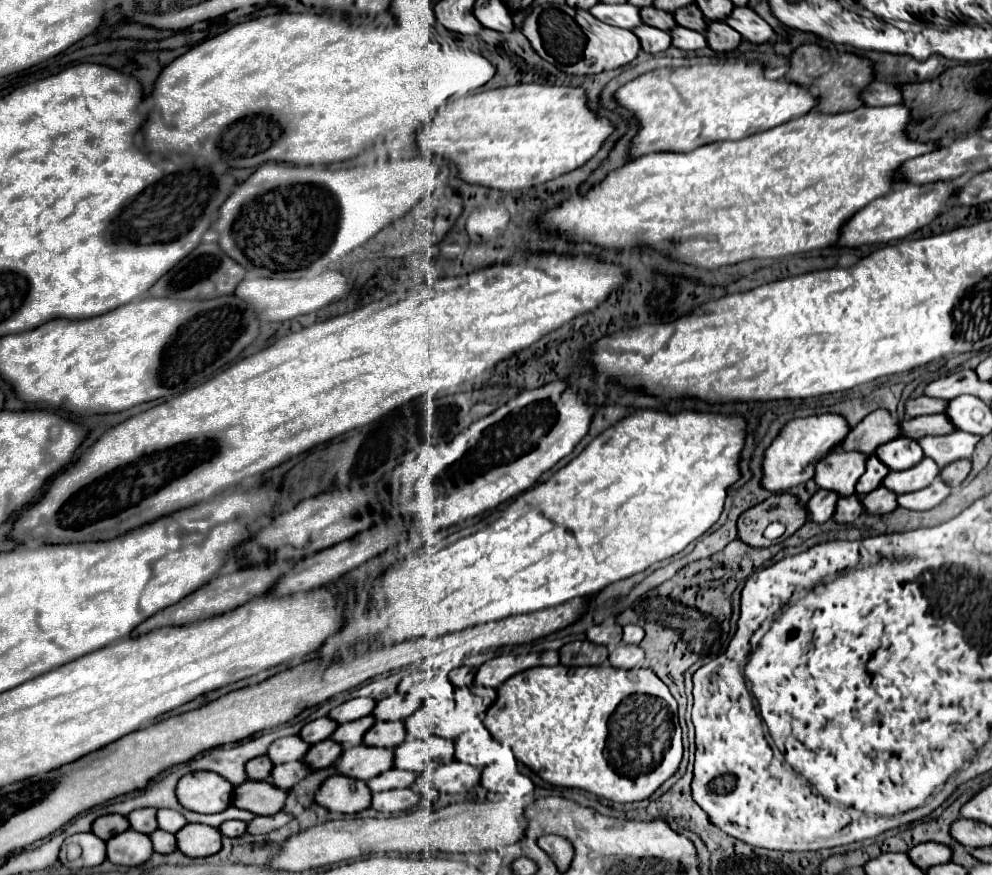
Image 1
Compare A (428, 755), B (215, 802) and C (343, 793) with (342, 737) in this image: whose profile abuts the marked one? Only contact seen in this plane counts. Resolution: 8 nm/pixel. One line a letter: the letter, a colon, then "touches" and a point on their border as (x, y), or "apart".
A: apart
B: apart
C: apart

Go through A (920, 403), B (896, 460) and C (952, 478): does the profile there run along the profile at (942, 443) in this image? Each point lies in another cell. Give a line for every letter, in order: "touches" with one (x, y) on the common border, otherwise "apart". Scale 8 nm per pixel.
A: apart
B: touches (921, 448)
C: touches (955, 460)

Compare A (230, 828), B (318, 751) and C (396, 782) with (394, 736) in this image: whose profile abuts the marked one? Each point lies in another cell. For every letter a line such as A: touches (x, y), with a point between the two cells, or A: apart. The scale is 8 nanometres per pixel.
A: apart
B: apart
C: apart

